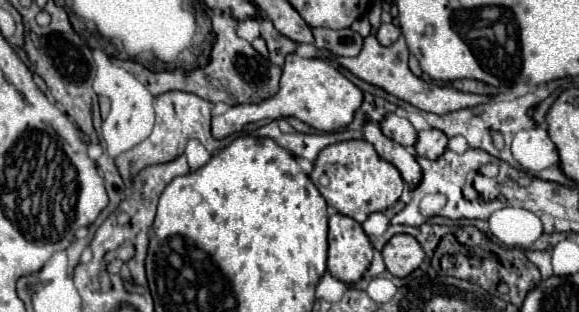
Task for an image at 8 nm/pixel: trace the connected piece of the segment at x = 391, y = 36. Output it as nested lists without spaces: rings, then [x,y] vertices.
[[[380,24],[378,34],[376,34],[376,38],[378,38],[378,42],[380,42],[382,46],[394,44],[398,36],[400,36],[400,30],[398,30],[398,26],[394,26],[394,24]]]

